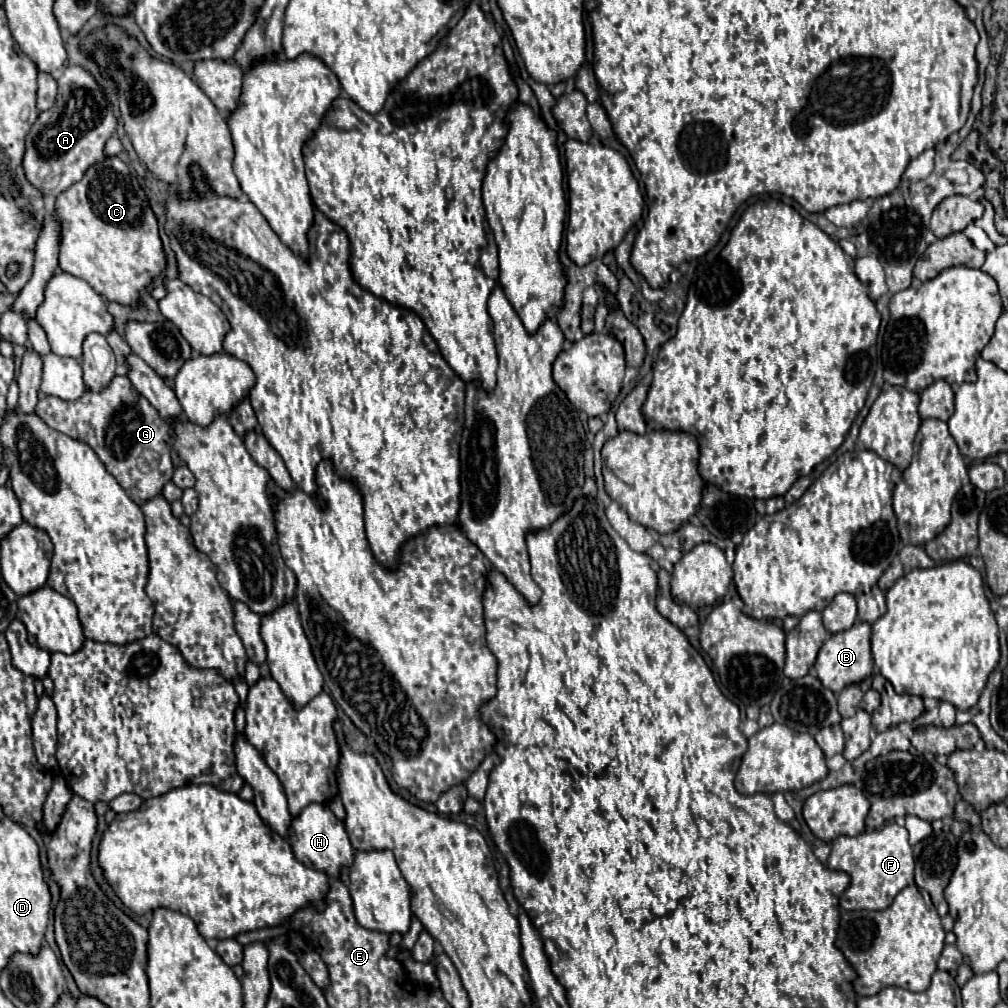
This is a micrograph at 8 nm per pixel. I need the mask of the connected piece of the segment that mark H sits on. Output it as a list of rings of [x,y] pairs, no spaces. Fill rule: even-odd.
[[[312,802],[296,818],[292,818],[292,824],[288,828],[288,840],[298,862],[314,870],[324,870],[328,876],[340,876],[340,868],[350,866],[354,858],[354,848],[348,840],[344,822],[338,820],[326,804]]]

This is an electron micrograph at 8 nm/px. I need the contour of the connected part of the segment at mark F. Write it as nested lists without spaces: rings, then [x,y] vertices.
[[[890,822],[880,830],[862,832],[858,836],[838,836],[832,842],[828,868],[850,876],[850,884],[840,896],[840,908],[884,910],[902,888],[914,884],[914,856],[912,846],[908,844],[908,830],[896,822]]]

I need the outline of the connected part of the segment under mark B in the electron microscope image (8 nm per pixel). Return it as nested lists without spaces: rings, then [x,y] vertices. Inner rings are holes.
[[[856,622],[852,628],[832,634],[820,648],[814,668],[816,668],[818,680],[826,688],[830,688],[834,694],[838,694],[840,690],[844,690],[850,684],[860,684],[864,678],[872,676],[874,660],[872,660],[872,652],[870,652],[870,624]]]

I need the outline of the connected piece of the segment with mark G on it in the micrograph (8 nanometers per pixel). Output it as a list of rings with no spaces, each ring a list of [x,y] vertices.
[[[114,376],[100,392],[86,390],[78,400],[46,396],[38,402],[36,414],[54,430],[86,442],[136,504],[158,496],[162,486],[172,478],[170,424],[160,418],[158,410],[142,394],[136,392],[126,376]]]

